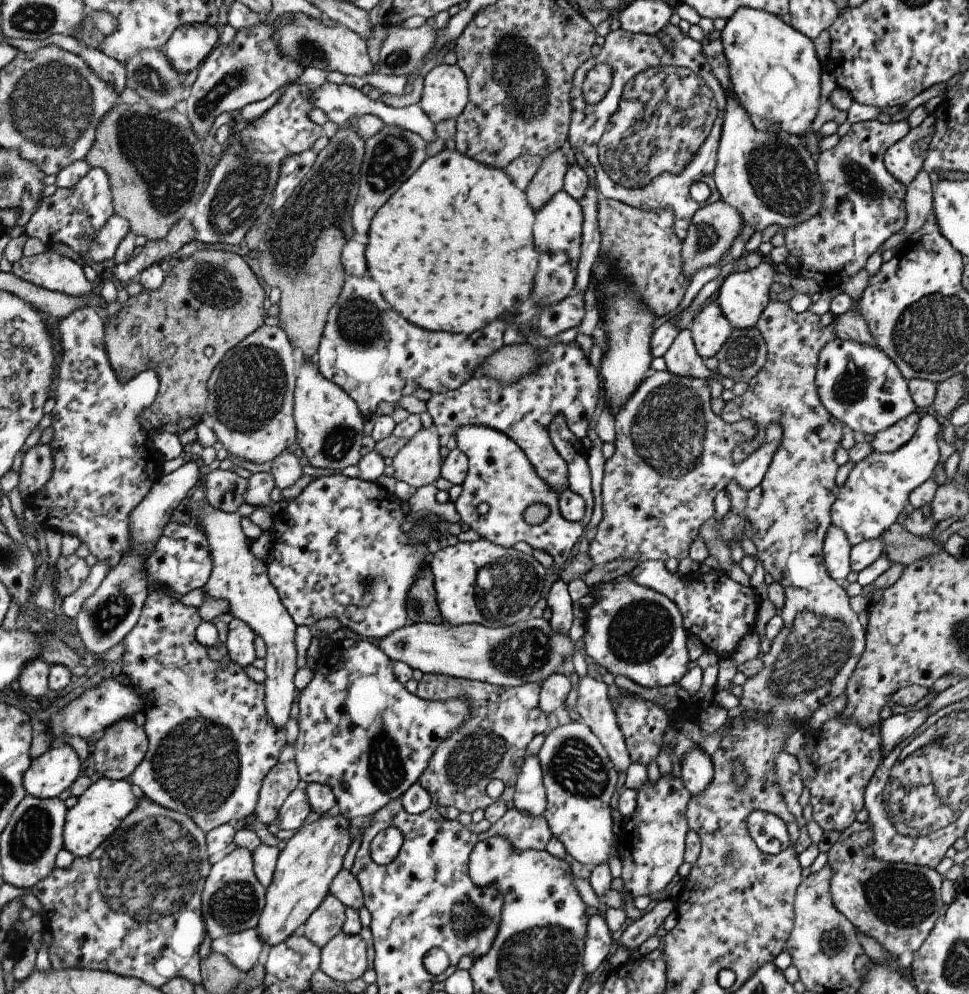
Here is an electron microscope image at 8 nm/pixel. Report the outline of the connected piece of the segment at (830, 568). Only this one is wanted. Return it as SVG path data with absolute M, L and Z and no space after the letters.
M829 525L822 542L822 557L827 569L826 573L832 579L843 580L849 574L850 548L842 528L837 525Z

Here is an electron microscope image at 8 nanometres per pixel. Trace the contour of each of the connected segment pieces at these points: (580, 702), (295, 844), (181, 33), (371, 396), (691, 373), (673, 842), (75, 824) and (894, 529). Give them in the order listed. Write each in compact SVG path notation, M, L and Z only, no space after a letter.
M588 675L583 678L573 679L573 682L576 692L574 711L579 714L580 720L593 731L593 734L597 736L599 742L604 746L617 774L618 772L623 772L629 766L630 758L610 703L608 686L601 680L591 678Z
M333 810L320 816L313 823L303 826L291 838L285 840L284 849L278 851L275 870L264 894L265 904L254 928L258 939L263 944L272 947L291 936L295 932L295 928L301 926L328 895L328 886L341 868L343 855L351 843L347 835L348 823L349 821L344 816Z
M194 22L178 26L160 51L181 75L195 70L218 43L219 29L207 23Z
M367 276L346 277L337 300L327 313L325 324L314 357L319 375L336 384L351 400L355 401L363 418L373 415L380 402L396 403L401 396L423 388L431 395L455 390L463 382L475 376L478 365L502 346L502 334L507 323L503 316L494 318L481 330L471 334L428 331L401 318L381 296L379 287Z
M681 329L672 343L668 346L667 352L662 356L666 370L671 374L680 377L698 378L707 380L713 377L721 381L721 387L731 390L734 384L731 378L723 378L708 370L703 365L703 359L695 352L689 329Z
M676 772L660 774L654 784L647 780L636 788L635 808L621 819L620 831L615 837L616 853L622 864L622 892L630 894L631 899L661 892L674 882L677 868L683 862L684 838L689 829L685 809L690 795Z
M99 777L76 798L71 808L66 809L62 826L62 848L75 858L91 854L135 808L137 801L139 793L125 779L113 781Z
M893 523L887 531L878 536L882 542L883 555L890 563L907 566L919 557L935 554L943 549L933 539L921 539L907 532L899 523Z

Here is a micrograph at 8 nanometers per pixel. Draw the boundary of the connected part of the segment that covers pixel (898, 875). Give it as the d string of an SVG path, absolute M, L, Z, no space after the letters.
M854 820L829 848L826 862L833 871L829 879L831 901L861 934L873 938L889 955L915 952L939 915L945 912L945 903L939 895L943 876L924 866L875 860L872 836L868 820L862 823Z

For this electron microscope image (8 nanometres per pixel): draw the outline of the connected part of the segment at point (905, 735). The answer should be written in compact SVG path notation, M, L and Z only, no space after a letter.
M925 706L914 712L907 711L881 720L878 724L881 759L902 740L910 740L927 716Z

